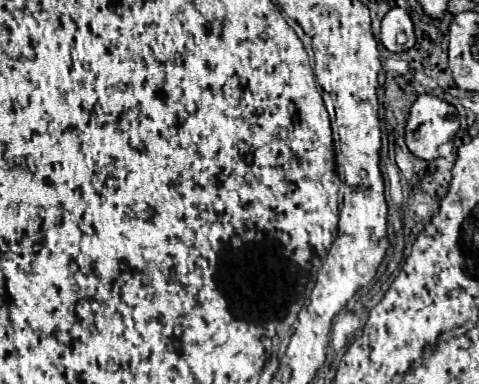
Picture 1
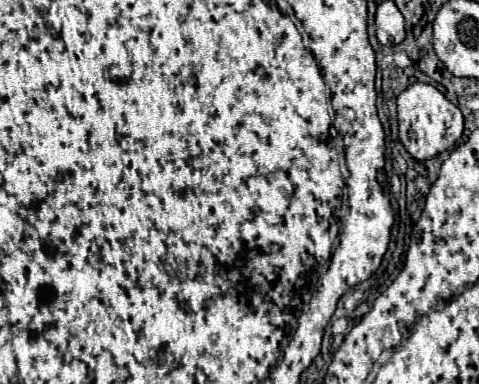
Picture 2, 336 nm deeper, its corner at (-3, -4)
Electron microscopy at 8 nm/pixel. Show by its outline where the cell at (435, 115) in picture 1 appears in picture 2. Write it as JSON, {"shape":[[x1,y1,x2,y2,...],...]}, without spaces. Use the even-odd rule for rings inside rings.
{"shape":[[415,82,397,96,399,140,415,160,429,160,445,150,451,150,463,134,463,114,435,86]]}

